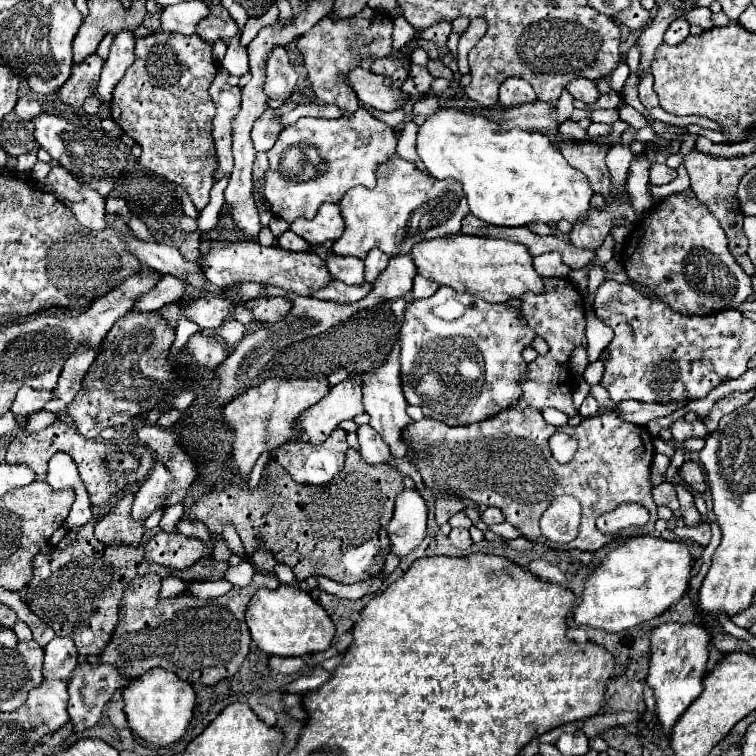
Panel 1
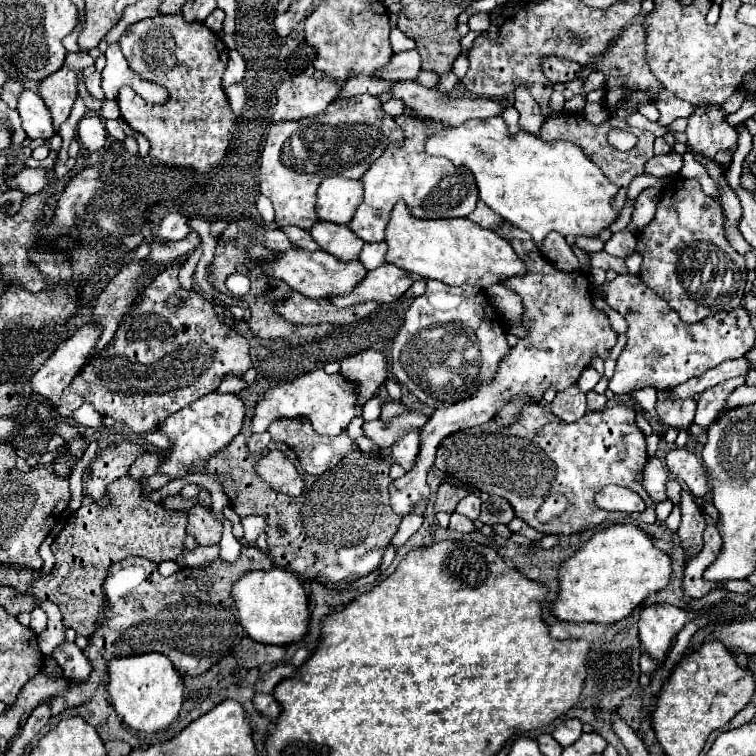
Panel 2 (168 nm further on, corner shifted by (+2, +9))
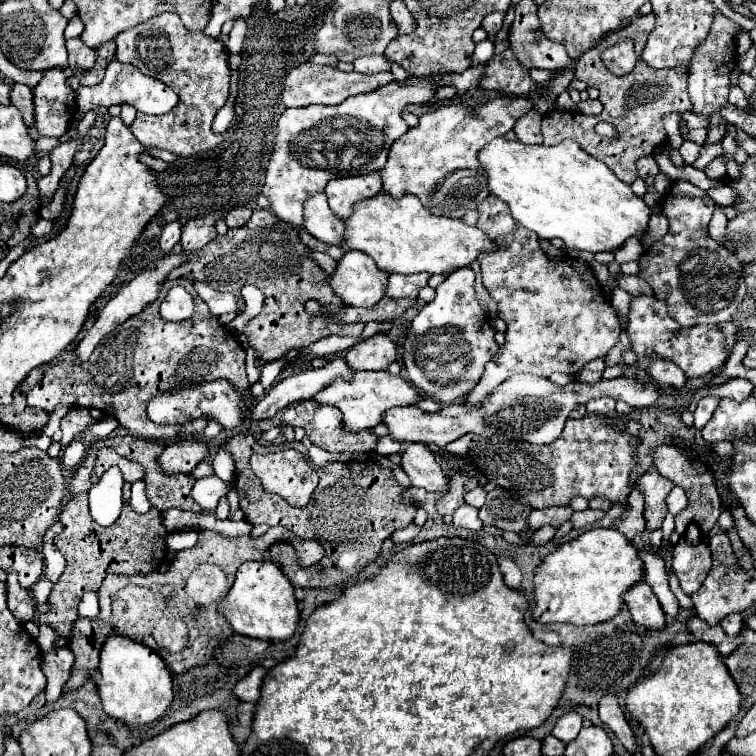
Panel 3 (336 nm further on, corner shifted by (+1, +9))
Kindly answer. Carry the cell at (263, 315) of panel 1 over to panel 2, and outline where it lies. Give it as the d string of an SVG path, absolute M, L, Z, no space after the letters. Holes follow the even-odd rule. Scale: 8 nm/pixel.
M294 292L288 300L276 304L276 312L292 324L348 324L370 316L380 304L364 302L358 306L336 308L330 300L310 300L300 292Z

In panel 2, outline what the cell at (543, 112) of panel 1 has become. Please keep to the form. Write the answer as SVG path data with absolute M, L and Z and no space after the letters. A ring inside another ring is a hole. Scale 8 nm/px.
M412 80L394 82L392 94L396 98L402 98L406 106L412 110L412 114L442 122L446 126L458 126L474 118L500 116L504 110L500 102L490 98L476 98L476 100L442 98L436 90L424 88Z

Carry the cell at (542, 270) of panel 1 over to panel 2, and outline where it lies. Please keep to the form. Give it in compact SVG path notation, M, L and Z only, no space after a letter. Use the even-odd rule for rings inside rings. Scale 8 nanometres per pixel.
M498 116L468 120L462 126L430 136L426 154L444 156L456 166L470 168L478 182L480 200L504 220L530 232L539 251L548 232L594 238L618 220L618 210L612 208L618 192L616 184L588 160L580 146L572 142L544 142L524 130L510 134Z

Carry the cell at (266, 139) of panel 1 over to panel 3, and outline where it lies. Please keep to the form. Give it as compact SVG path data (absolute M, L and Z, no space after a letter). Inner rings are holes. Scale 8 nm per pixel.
M301 64L297 68L293 68L287 78L285 78L285 86L283 86L283 104L287 108L295 106L311 106L311 104L339 104L343 100L347 100L349 96L357 96L361 92L371 92L383 84L389 84L393 80L391 72L383 72L383 74L357 74L357 72L341 72L333 66L315 66L315 64Z

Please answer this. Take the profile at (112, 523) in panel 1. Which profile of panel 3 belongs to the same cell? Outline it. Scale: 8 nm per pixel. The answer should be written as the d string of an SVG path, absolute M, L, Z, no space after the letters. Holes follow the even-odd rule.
M183 438L175 444L165 446L157 464L165 474L189 474L203 458L209 456L207 444L199 438Z

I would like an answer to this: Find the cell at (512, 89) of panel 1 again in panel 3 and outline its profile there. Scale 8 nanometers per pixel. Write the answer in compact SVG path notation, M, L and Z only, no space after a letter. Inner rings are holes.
M531 108L525 116L521 116L515 124L515 134L517 140L521 140L523 144L543 144L543 136L541 136L541 120L543 114L535 108Z

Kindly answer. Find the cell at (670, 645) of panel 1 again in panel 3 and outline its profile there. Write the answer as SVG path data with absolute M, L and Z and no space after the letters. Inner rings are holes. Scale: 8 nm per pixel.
M641 582L635 588L627 590L623 598L635 624L643 628L651 628L651 630L665 628L665 612L647 582Z

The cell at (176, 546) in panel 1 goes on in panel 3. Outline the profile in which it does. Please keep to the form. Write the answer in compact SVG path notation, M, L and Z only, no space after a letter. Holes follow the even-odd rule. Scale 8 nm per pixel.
M277 525L270 527L262 536L239 536L225 538L211 530L199 532L199 552L197 544L189 550L177 552L165 574L133 574L133 576L117 576L109 574L99 588L99 604L101 612L97 618L79 618L73 626L73 648L75 662L71 668L71 676L63 686L63 694L75 692L87 678L91 678L93 670L99 668L99 652L109 636L127 636L151 650L155 650L169 666L173 674L183 674L191 668L207 664L215 648L219 648L225 640L229 640L235 632L227 618L217 612L219 602L229 592L235 580L235 570L245 560L263 560L265 551L279 541L288 541L295 545L298 563L301 566L312 566L323 558L323 548L315 540L297 540L289 530Z

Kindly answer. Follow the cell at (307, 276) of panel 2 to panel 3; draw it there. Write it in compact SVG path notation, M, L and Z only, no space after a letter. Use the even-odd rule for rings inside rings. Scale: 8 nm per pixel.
M347 250L337 262L335 272L329 274L329 286L343 304L371 308L383 298L387 276L389 274L381 272L367 254Z

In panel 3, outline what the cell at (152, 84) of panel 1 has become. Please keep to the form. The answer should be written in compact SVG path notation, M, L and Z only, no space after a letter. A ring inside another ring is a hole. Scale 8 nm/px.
M165 12L117 34L115 42L115 58L119 62L137 66L143 74L161 80L179 96L179 104L165 116L147 116L137 112L129 128L143 146L157 146L183 158L223 146L225 134L217 134L211 128L217 110L229 98L229 52L221 40L205 36L201 30L187 30L179 16Z

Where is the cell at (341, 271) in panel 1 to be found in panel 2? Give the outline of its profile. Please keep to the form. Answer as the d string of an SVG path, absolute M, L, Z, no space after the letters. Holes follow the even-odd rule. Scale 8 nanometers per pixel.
M324 220L314 222L314 226L310 228L310 236L320 244L322 250L326 250L328 254L334 254L344 262L358 256L364 246L364 240L354 236L354 232L350 232L348 226L326 224Z

